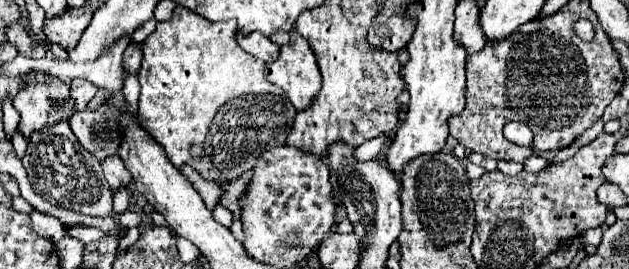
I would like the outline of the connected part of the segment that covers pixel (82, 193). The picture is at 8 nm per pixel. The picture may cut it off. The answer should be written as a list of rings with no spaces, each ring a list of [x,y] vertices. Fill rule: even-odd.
[[[63,120],[57,126],[51,126],[45,134],[35,132],[29,140],[23,166],[29,174],[33,190],[53,206],[89,216],[119,216],[113,212],[113,196],[109,192],[109,184],[105,184],[101,162],[89,150],[81,148],[79,140],[69,128],[69,122]]]

